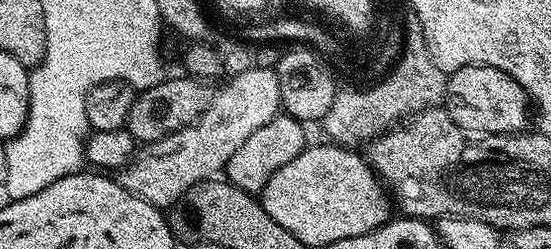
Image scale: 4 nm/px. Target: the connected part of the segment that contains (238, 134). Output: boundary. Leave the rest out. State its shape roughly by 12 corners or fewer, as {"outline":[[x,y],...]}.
{"outline":[[255,65],[190,126],[142,145],[121,186],[180,203],[279,112],[277,71]]}

